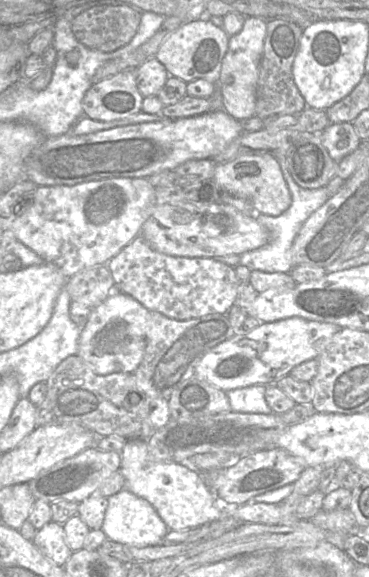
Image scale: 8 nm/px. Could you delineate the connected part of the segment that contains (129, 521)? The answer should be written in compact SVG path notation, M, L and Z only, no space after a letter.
M125 487L108 497L107 500L108 505L101 528L107 539L137 548L163 544L163 540L170 530L147 500L133 494Z

